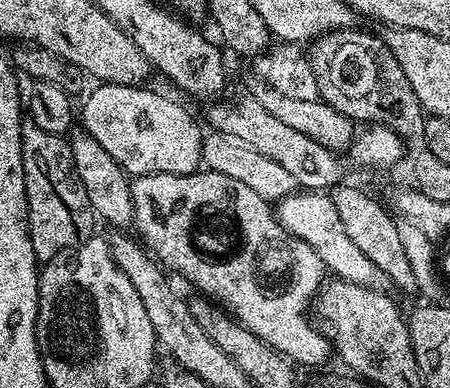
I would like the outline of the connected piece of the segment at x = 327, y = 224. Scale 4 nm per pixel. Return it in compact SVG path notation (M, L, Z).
M295 190L292 195L284 197L277 205L276 215L278 220L296 238L308 242L316 254L320 254L322 263L331 273L334 272L342 280L347 280L347 285L371 290L381 289L384 277L380 266L348 238L348 230L344 230L344 222L340 222L340 214L336 214L336 206L330 201L329 195L318 190Z

